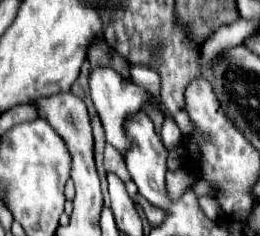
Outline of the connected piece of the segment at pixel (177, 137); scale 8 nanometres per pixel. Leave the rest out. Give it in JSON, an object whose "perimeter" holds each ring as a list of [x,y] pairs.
{"perimeter":[[[165,119],[161,129],[162,142],[168,150],[175,149],[182,140],[182,132],[172,119]]]}

